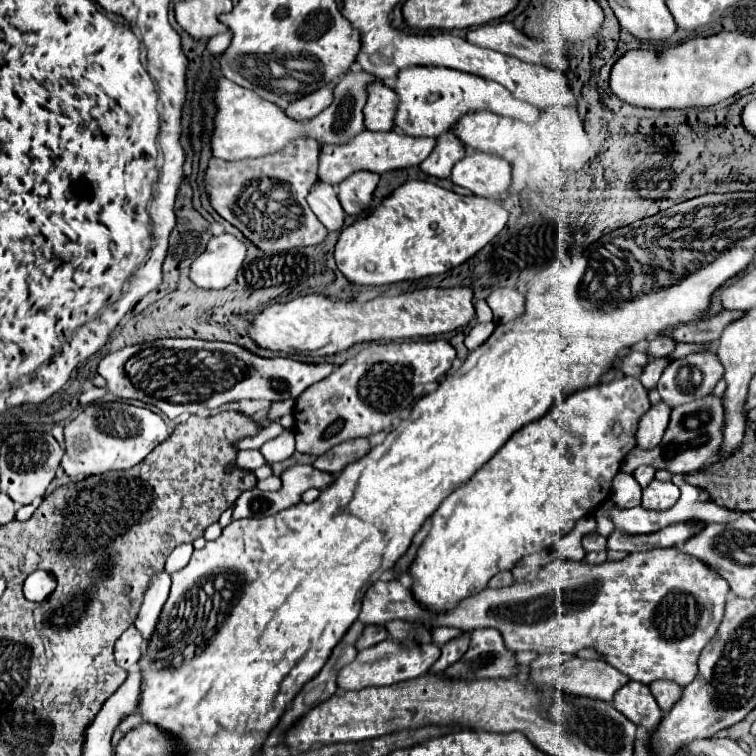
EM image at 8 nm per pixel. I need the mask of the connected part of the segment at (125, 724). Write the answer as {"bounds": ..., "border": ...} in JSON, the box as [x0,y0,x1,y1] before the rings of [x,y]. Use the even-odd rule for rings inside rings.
{"bounds":[113,714,143,740],"border":[[[129,714],[129,716],[117,726],[117,730],[115,730],[115,734],[113,734],[113,740],[121,740],[121,736],[125,736],[125,732],[137,728],[141,722],[143,722],[143,718],[141,718],[139,714]]]}

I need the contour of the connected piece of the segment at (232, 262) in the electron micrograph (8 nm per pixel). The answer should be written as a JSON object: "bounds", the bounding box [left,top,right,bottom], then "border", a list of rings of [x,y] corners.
{"bounds":[189,234,247,288],"border":[[[231,234],[213,236],[201,256],[191,264],[189,278],[199,288],[225,288],[235,282],[247,256],[247,246]]]}

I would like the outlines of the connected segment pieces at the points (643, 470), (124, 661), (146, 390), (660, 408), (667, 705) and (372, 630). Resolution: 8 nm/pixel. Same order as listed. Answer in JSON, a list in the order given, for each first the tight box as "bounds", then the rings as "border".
[{"bounds":[633,466,655,488],"border":[[[641,466],[641,468],[637,468],[637,470],[633,472],[635,480],[637,480],[643,488],[653,480],[653,474],[655,474],[655,468],[651,468],[651,466]]]},{"bounds":[115,626,141,670],"border":[[[131,626],[127,628],[121,638],[115,642],[115,660],[117,666],[121,666],[123,670],[129,670],[131,666],[137,664],[137,658],[141,658],[141,634]]]},{"bounds":[97,338,335,418],"border":[[[163,338],[107,354],[97,372],[107,380],[107,390],[117,398],[143,400],[157,406],[167,418],[181,412],[193,412],[191,406],[217,408],[231,400],[265,398],[285,400],[297,398],[311,384],[331,374],[335,366],[329,362],[307,364],[293,358],[261,358],[243,346],[231,342],[207,342],[197,338]]]},{"bounds":[635,402,671,450],"border":[[[659,402],[657,406],[651,406],[651,410],[643,414],[643,418],[639,420],[637,434],[635,434],[637,448],[651,450],[661,442],[663,432],[669,424],[669,414],[671,414],[671,408],[663,402]]]},{"bounds":[649,680,683,712],"border":[[[671,680],[651,682],[649,688],[651,688],[651,694],[655,696],[657,704],[659,704],[661,710],[665,710],[665,712],[669,712],[669,710],[677,704],[677,700],[681,698],[681,690],[683,690],[679,684],[675,684],[675,682],[671,682]]]},{"bounds":[357,626,387,650],"border":[[[365,626],[361,638],[357,640],[357,650],[369,648],[377,642],[383,642],[387,638],[387,628],[385,626]]]}]

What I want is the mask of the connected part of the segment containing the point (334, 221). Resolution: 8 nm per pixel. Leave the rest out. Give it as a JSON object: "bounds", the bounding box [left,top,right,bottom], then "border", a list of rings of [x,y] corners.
{"bounds":[307,182,345,230],"border":[[[315,182],[313,190],[307,196],[307,202],[315,216],[327,226],[327,230],[341,230],[345,212],[343,206],[335,194],[335,186],[329,186],[325,182]]]}

